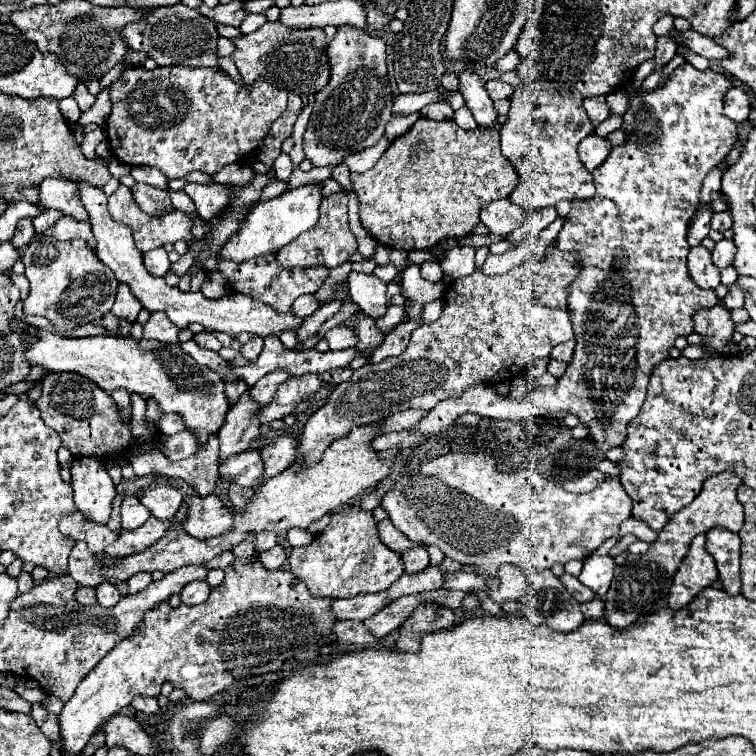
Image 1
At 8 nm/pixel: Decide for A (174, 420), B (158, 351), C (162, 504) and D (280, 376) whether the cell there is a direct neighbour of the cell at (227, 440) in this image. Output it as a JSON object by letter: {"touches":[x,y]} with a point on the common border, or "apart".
{"A":"apart","B":{"touches":[225,420]},"C":"apart","D":{"touches":[253,399]}}

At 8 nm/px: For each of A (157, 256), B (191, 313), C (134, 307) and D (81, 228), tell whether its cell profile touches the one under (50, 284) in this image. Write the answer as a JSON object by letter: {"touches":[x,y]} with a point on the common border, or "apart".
{"A":"apart","B":{"touches":[106,265]},"C":{"touches":[115,296]},"D":{"touches":[69,240]}}

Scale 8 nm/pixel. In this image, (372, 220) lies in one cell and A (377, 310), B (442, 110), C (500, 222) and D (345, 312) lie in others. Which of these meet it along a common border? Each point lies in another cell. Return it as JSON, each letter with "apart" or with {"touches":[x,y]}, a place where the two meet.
{"A":"apart","B":{"touches":[434,119]},"C":{"touches":[490,203]},"D":"apart"}

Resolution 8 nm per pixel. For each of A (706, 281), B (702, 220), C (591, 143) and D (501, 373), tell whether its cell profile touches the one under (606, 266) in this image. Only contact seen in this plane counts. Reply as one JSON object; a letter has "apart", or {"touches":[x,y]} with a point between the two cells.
{"A":{"touches":[689,274]},"B":{"touches":[686,237]},"C":{"touches":[603,160]},"D":{"touches":[569,284]}}

